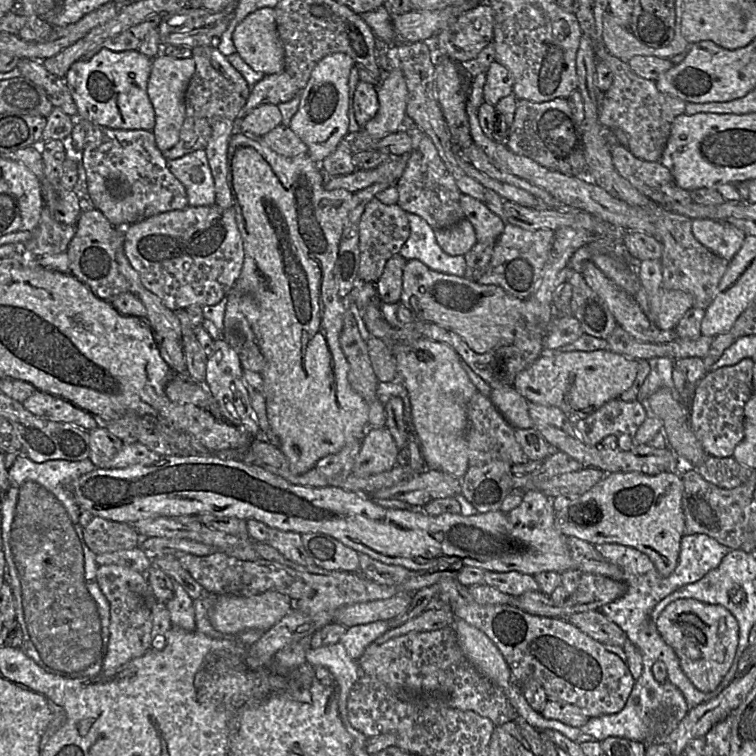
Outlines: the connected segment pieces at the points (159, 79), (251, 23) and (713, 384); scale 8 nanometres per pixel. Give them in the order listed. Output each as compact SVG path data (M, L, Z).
M159 53L152 59L147 83L147 94L155 111L155 126L152 130L159 150L166 151L179 141L180 131L186 117L185 92L195 72L192 58L173 58Z
M259 8L247 15L235 27L232 39L236 53L253 70L265 75L285 70L284 49L277 31L274 8Z
M749 358L742 359L734 366L726 366L709 371L695 386L690 404L689 423L707 455L716 457L732 457L736 446L745 437L746 403L753 394L753 366L754 361Z

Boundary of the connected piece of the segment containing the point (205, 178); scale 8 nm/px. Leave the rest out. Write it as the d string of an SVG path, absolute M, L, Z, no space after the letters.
M204 150L167 160L167 166L185 187L189 206L210 206L215 203L215 183Z

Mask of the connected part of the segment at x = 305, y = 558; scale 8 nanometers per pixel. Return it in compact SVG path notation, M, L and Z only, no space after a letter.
M268 526L267 529L265 542L280 552L287 560L301 566L313 565L303 546L302 533L282 531Z

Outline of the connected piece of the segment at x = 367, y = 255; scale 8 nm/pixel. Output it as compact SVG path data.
M377 198L366 205L359 222L359 279L375 283L382 275L387 261L399 254L410 235L408 213L397 204L385 204Z

